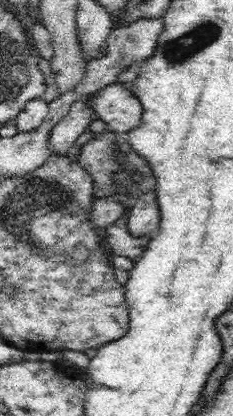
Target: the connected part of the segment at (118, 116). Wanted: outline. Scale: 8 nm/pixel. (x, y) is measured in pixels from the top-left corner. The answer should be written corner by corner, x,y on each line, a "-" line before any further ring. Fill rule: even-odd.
123,83
107,85
88,100
95,117
103,120
116,134
128,134
140,126
143,115
141,101

